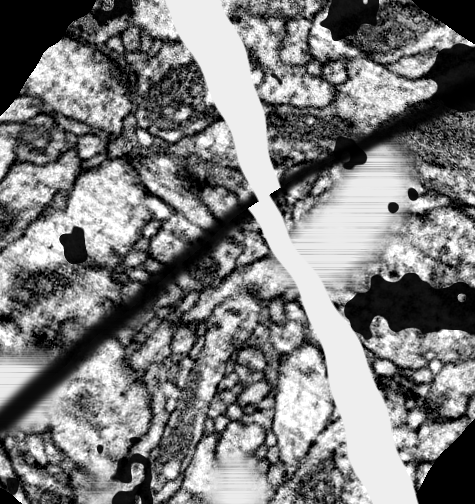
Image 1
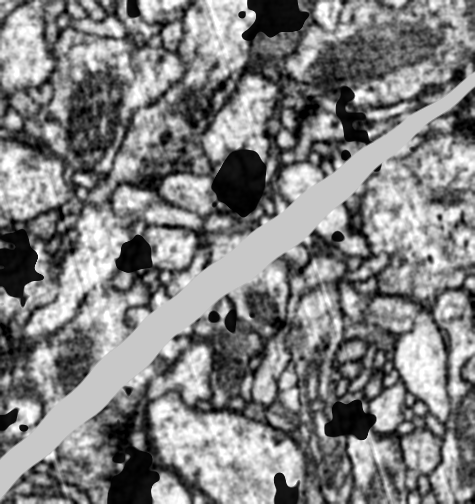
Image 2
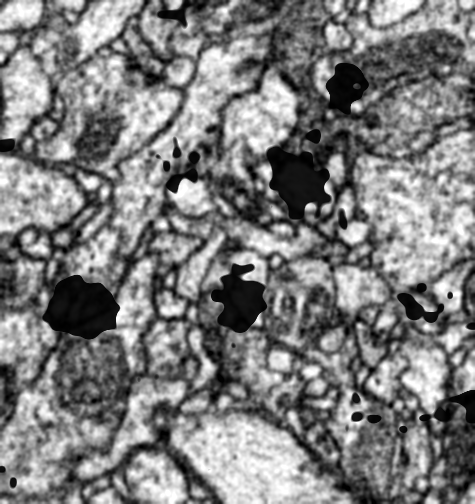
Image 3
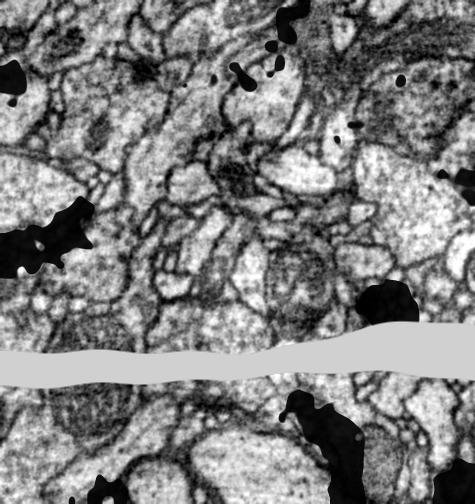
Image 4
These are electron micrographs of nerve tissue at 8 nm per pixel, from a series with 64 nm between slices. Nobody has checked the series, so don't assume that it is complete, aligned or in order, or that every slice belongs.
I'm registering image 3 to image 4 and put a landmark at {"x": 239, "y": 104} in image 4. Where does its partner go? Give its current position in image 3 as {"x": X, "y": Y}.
{"x": 238, "y": 113}

